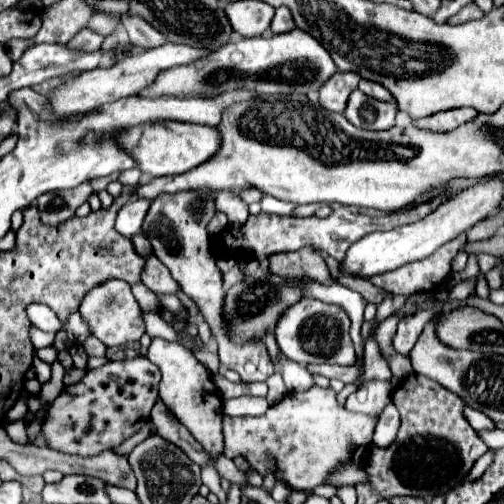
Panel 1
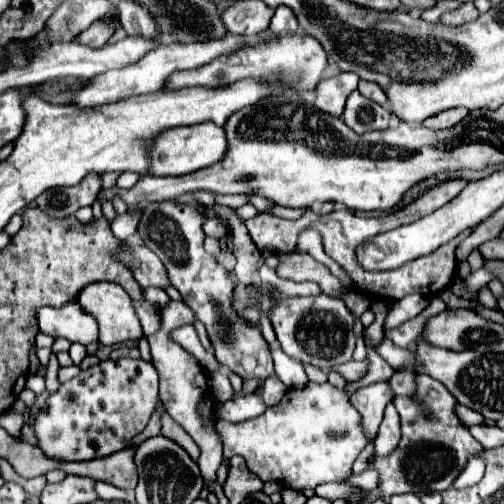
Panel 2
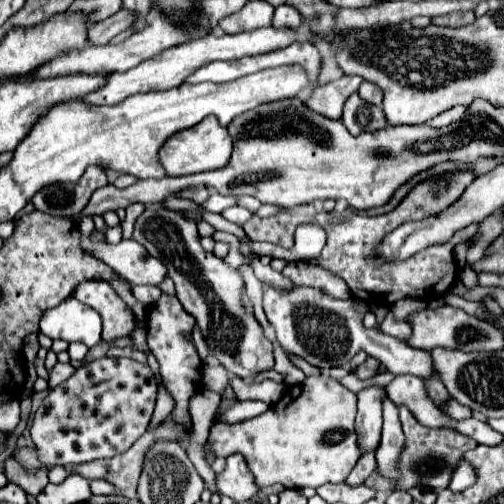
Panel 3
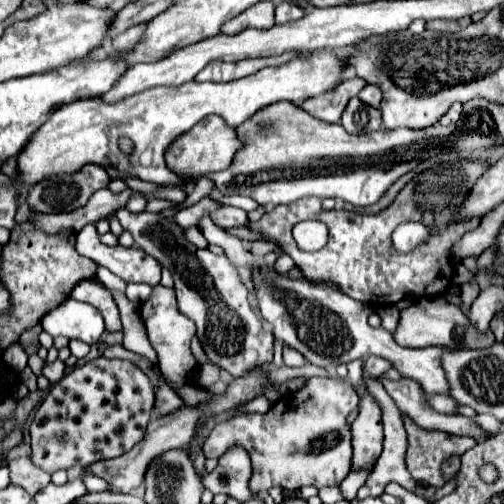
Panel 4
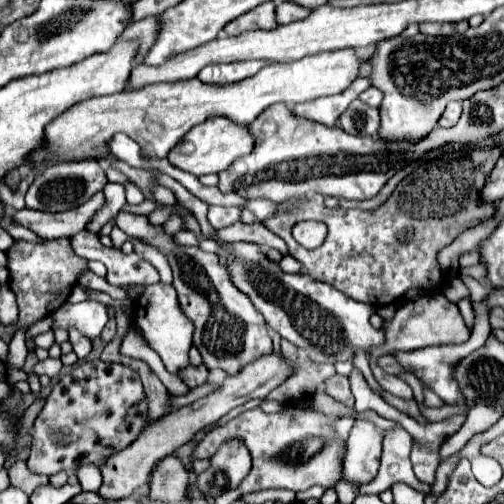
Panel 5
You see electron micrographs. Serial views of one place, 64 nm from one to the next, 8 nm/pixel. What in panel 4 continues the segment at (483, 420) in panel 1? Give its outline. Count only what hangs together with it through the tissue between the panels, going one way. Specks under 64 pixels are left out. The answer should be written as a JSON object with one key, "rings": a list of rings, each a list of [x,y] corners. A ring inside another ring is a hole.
{"rings":[[[432,396],[430,404],[442,412],[442,414],[458,414],[458,404],[452,398],[444,398],[444,396]]]}

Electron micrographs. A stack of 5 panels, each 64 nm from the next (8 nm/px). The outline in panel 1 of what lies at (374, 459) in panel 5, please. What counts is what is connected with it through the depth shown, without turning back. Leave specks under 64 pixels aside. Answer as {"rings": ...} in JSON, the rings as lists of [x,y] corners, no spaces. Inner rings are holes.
{"rings":[[[366,380],[354,394],[348,396],[346,410],[378,416],[382,408],[392,402],[392,390],[394,386],[390,382]]]}

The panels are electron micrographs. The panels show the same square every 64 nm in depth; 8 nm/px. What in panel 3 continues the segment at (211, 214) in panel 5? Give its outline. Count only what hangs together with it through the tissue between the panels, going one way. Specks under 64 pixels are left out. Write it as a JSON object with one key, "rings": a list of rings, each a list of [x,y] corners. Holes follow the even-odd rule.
{"rings":[[[234,206],[234,208],[226,208],[226,210],[222,212],[222,216],[224,216],[224,218],[228,218],[230,222],[234,222],[234,224],[242,226],[246,220],[250,220],[250,218],[252,218],[252,212],[250,212],[248,208]]]}

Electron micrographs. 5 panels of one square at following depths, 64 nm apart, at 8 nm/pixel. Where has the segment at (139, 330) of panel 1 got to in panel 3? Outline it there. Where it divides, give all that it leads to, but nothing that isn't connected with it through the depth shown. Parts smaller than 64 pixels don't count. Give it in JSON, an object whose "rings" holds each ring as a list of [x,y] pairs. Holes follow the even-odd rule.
{"rings":[[[104,280],[84,282],[76,288],[74,298],[94,308],[102,318],[102,340],[112,342],[122,336],[132,336],[136,328],[134,312],[118,296],[118,292]]]}

